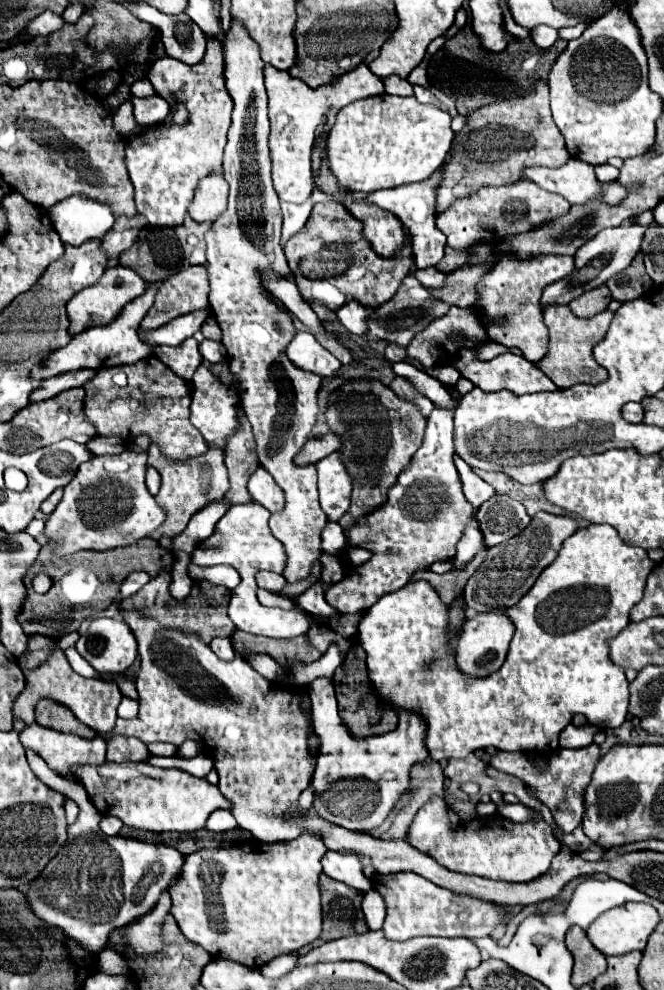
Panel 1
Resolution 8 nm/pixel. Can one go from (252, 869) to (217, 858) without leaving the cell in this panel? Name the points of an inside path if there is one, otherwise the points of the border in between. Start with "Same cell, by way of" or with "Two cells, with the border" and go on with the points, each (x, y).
Same cell, by way of (235, 865)

